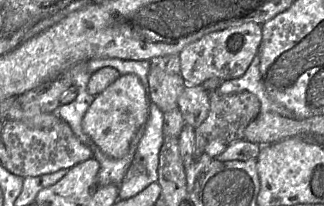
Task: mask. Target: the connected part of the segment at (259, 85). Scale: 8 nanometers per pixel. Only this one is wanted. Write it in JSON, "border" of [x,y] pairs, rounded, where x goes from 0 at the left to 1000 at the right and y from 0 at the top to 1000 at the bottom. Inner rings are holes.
{"border":[[[793,262],[759,350],[719,383],[691,388],[673,442],[688,456],[719,456],[747,442],[781,451],[802,495],[802,539],[852,544],[877,568],[904,573],[904,549],[867,505],[846,495],[827,461],[802,354],[802,272]]]}

